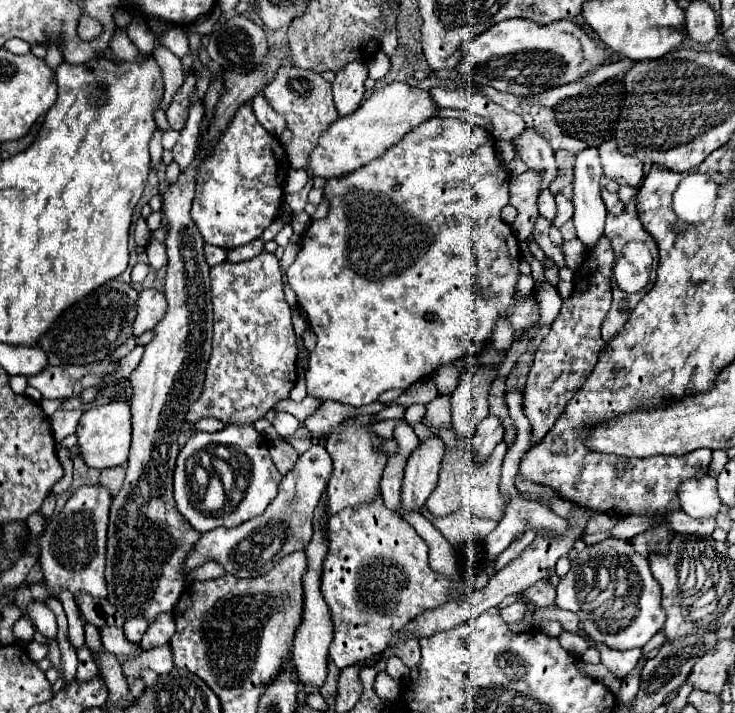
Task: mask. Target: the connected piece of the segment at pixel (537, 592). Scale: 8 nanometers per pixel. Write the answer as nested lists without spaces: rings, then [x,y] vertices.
[[[541,580],[541,584],[535,584],[533,588],[527,588],[523,594],[519,594],[519,598],[533,602],[537,608],[557,606],[555,604],[555,588],[549,586],[547,580]]]

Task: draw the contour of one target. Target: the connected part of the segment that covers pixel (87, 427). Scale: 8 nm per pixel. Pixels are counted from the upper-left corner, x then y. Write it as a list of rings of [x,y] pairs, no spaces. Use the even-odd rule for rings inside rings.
[[[107,402],[101,406],[93,406],[83,412],[79,426],[79,454],[81,458],[99,470],[115,468],[127,462],[129,446],[131,446],[131,408],[127,402]]]

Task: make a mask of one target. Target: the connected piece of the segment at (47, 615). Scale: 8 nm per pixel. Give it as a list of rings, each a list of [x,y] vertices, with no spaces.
[[[33,602],[29,606],[29,614],[37,630],[45,636],[47,640],[54,639],[57,636],[58,626],[55,622],[55,614],[43,604],[43,602]]]

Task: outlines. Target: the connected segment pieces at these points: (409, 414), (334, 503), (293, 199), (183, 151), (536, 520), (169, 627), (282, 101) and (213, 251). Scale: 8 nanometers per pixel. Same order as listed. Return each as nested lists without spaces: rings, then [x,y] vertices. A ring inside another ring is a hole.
[[[411,404],[407,410],[405,410],[405,420],[409,424],[417,424],[421,422],[425,416],[425,404]]]
[[[359,416],[347,422],[345,428],[331,434],[331,438],[325,442],[325,448],[333,460],[333,474],[327,484],[327,518],[345,510],[345,508],[359,508],[361,504],[375,500],[379,494],[381,474],[385,470],[387,458],[377,452],[377,442],[381,440],[373,432],[367,430],[367,424],[371,424],[371,416]]]
[[[309,174],[307,186],[305,186],[301,192],[289,196],[289,208],[291,208],[291,212],[301,212],[301,210],[305,208],[305,204],[307,204],[307,194],[309,194],[309,190],[311,190],[311,184],[313,184],[313,178],[311,178],[311,174]]]
[[[197,102],[195,106],[191,106],[189,120],[187,120],[185,128],[181,130],[181,138],[173,146],[173,158],[179,164],[181,172],[185,172],[195,158],[195,144],[197,144],[197,136],[199,136],[201,118],[203,118],[203,102]]]
[[[515,386],[511,388],[507,394],[505,394],[505,402],[507,402],[507,408],[509,408],[509,416],[517,428],[517,436],[515,436],[515,442],[507,448],[507,454],[505,454],[505,460],[503,460],[503,468],[501,468],[501,480],[499,480],[499,494],[501,498],[505,500],[505,510],[503,510],[503,516],[497,524],[497,528],[485,538],[483,546],[485,546],[485,552],[489,558],[495,558],[497,554],[501,554],[517,534],[525,534],[529,530],[535,532],[535,536],[543,536],[543,534],[549,534],[549,532],[561,532],[563,536],[569,534],[569,522],[561,516],[557,516],[549,506],[537,502],[537,500],[527,500],[523,498],[517,488],[515,488],[515,478],[519,474],[519,464],[521,464],[521,456],[525,456],[525,452],[531,448],[533,440],[529,440],[529,418],[525,416],[523,412],[523,388]]]
[[[163,614],[147,628],[147,632],[145,632],[143,640],[141,640],[141,648],[143,650],[151,650],[151,648],[157,648],[157,646],[165,646],[165,644],[169,644],[173,634],[175,634],[173,616],[171,614]]]
[[[281,66],[277,76],[265,86],[263,90],[265,98],[273,106],[273,110],[285,118],[287,128],[293,134],[291,144],[287,146],[287,156],[291,160],[293,168],[305,166],[307,154],[317,146],[317,140],[321,132],[337,120],[337,110],[331,98],[331,84],[317,72],[309,72],[295,66]]]
[[[205,243],[204,255],[207,264],[209,264],[209,266],[215,266],[215,264],[219,264],[219,262],[225,262],[227,250],[221,250],[221,248],[215,248],[215,246]]]

